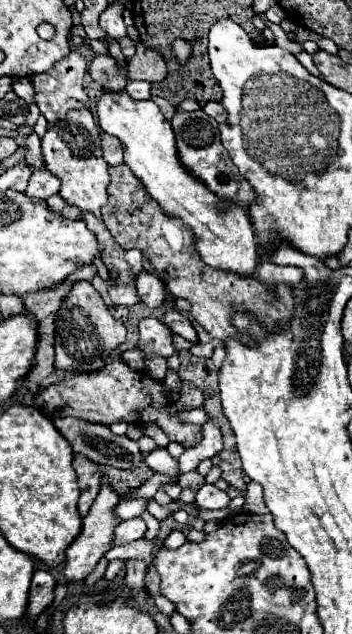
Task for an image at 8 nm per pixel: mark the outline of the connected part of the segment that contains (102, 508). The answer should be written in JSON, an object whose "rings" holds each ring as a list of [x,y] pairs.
{"rings":[[[102,477],[100,493],[94,499],[88,515],[82,521],[82,531],[66,551],[66,567],[64,567],[66,579],[74,579],[74,581],[86,579],[88,573],[96,567],[96,563],[106,555],[106,551],[112,549],[112,531],[114,531],[116,523],[122,523],[120,519],[116,519],[116,515],[112,515],[112,507],[116,507],[118,501],[120,501],[120,495],[114,491],[112,481],[108,477]]]}

